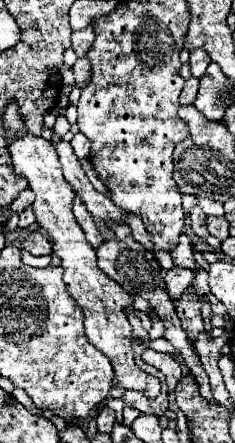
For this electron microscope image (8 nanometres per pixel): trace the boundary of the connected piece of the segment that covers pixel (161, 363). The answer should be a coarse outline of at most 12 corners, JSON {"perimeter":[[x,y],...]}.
{"perimeter":[[144,350],[142,360],[166,376],[170,408],[182,378],[180,364],[170,354]]}

